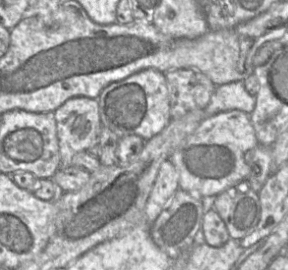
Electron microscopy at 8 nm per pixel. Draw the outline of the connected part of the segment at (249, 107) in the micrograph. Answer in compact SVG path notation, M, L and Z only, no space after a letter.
M243 81L217 85L204 109L205 118L220 112L241 110L250 114L256 105L256 97L248 93Z

